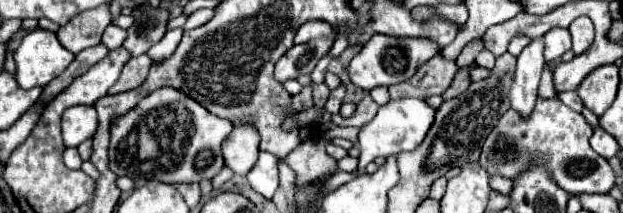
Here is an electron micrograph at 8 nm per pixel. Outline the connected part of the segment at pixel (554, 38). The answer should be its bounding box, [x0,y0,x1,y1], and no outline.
[543,27,571,61]

